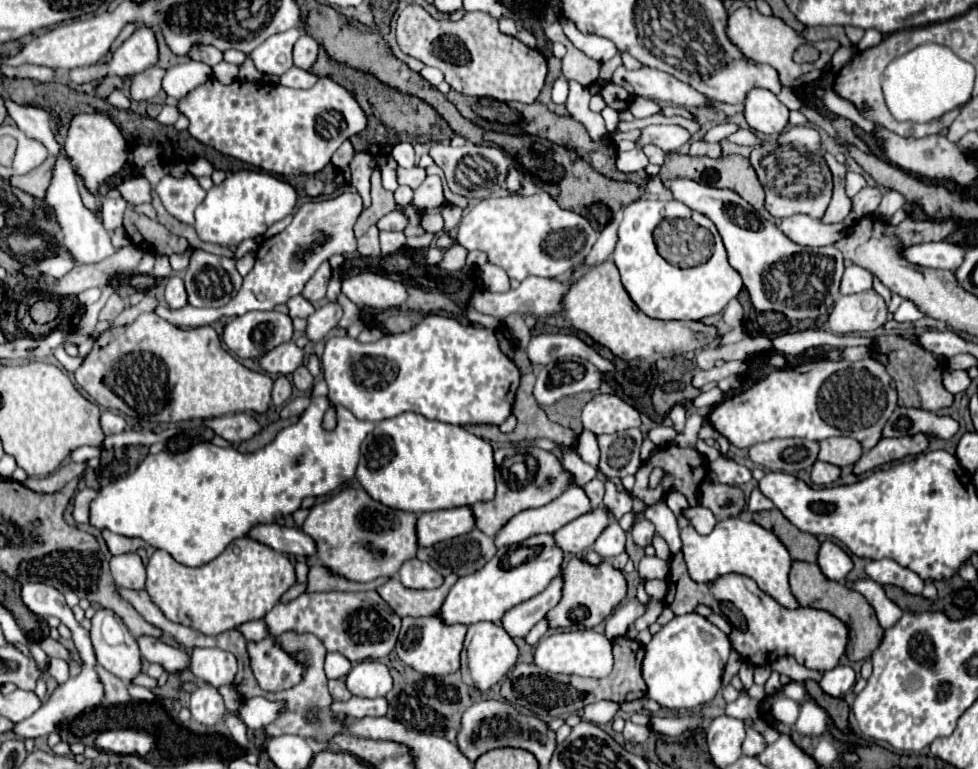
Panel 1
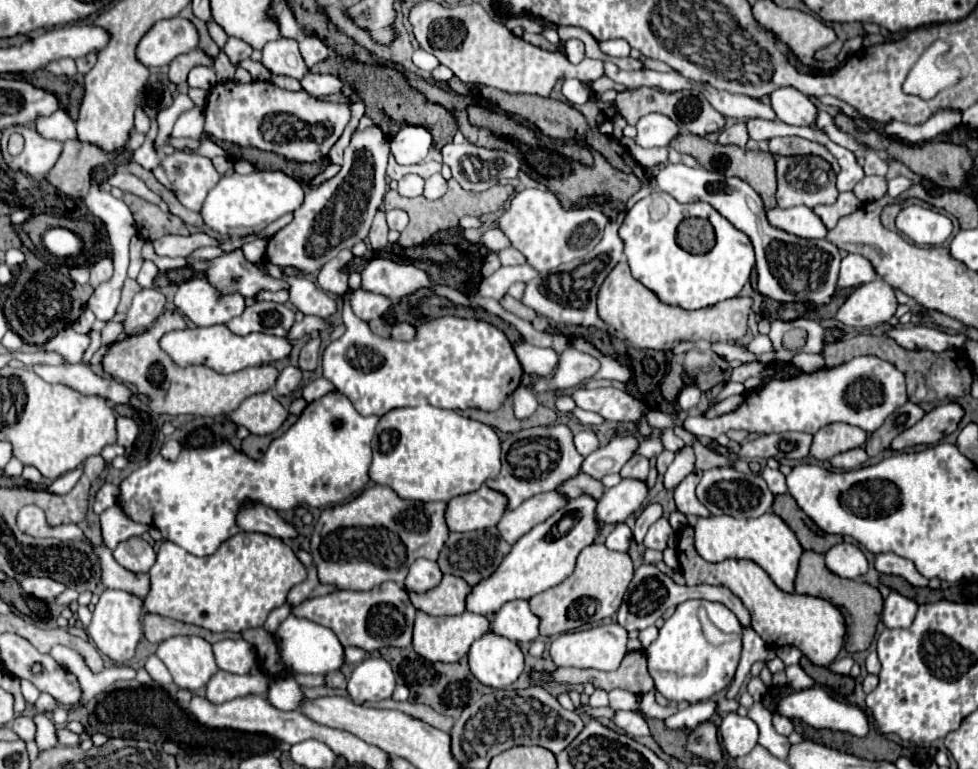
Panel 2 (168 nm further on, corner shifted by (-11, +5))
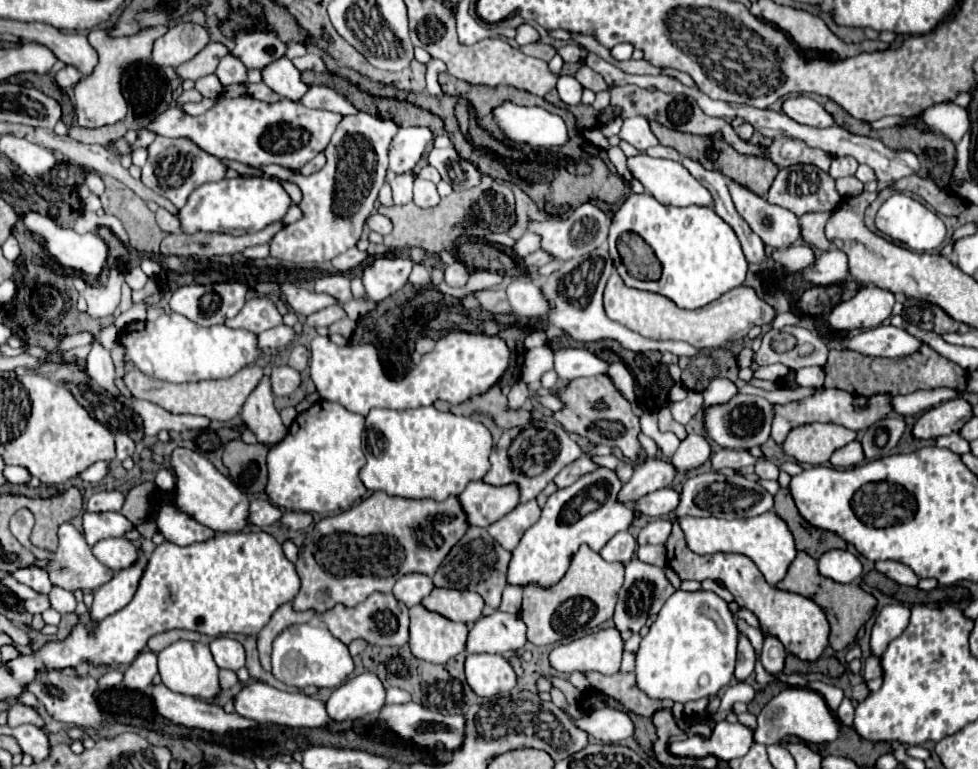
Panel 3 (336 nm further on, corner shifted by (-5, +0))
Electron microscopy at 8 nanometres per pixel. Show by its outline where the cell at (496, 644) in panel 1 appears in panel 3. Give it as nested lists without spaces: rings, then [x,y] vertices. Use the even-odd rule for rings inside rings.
[[[469,654],[465,660],[467,684],[479,698],[493,698],[515,688],[517,676],[507,658],[499,654]]]

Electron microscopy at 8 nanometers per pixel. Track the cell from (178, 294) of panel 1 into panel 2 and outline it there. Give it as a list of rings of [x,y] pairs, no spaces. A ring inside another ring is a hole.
[[[193,277],[179,285],[175,293],[175,307],[195,325],[211,327],[227,323],[245,311],[245,301],[239,295],[219,297],[205,279]]]

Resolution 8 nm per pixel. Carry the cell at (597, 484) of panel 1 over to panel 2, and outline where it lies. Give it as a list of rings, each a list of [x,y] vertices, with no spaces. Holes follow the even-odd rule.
[[[581,473],[579,477],[573,477],[571,481],[567,481],[567,485],[561,485],[557,491],[563,493],[565,497],[573,497],[573,499],[581,497],[581,495],[589,495],[593,499],[599,499],[603,495],[605,487],[599,479]]]

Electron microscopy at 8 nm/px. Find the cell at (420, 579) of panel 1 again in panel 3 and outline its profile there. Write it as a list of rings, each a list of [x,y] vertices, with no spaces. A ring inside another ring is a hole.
[[[407,574],[403,578],[399,578],[393,586],[393,596],[403,602],[405,606],[415,606],[421,604],[425,596],[431,594],[433,590],[433,582],[429,576],[425,574]]]

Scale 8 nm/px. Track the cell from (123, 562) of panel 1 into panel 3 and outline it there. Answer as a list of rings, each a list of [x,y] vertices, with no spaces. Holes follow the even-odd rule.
[[[105,538],[91,548],[93,556],[111,570],[121,570],[137,560],[137,546],[127,538]]]

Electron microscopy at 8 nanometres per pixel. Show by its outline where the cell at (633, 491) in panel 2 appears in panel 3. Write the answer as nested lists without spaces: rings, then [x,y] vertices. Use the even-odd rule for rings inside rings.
[[[651,458],[635,468],[633,478],[621,488],[621,498],[625,498],[625,502],[631,504],[633,498],[641,498],[659,488],[667,488],[675,480],[675,476],[677,470],[669,460]]]

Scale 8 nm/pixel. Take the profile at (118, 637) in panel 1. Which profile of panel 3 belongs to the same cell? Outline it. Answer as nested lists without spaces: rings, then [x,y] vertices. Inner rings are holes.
[[[139,550],[135,564],[115,572],[115,576],[107,584],[103,584],[99,590],[95,590],[95,600],[91,606],[91,616],[95,622],[125,608],[131,602],[131,598],[137,592],[137,584],[141,580],[145,566],[147,566],[147,558]]]

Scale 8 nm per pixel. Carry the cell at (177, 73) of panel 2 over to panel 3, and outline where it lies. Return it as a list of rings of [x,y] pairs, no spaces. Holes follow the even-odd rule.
[[[209,42],[193,60],[181,64],[177,68],[177,74],[183,76],[183,78],[191,78],[191,80],[197,80],[201,76],[207,76],[207,74],[213,74],[219,60],[223,56],[227,56],[229,50],[225,44],[221,42]]]

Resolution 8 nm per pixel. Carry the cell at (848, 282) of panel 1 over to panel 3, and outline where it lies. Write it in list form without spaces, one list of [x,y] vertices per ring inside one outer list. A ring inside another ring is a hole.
[[[831,248],[823,254],[815,256],[813,266],[805,268],[805,280],[813,282],[815,286],[829,286],[829,284],[839,284],[849,276],[847,268],[847,258],[841,250]]]

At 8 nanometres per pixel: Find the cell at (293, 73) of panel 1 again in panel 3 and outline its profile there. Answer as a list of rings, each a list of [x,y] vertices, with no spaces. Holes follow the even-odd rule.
[[[311,86],[309,92],[301,98],[301,104],[307,106],[307,108],[331,110],[331,112],[337,112],[337,114],[343,114],[343,116],[357,112],[343,96],[339,96],[329,86]]]

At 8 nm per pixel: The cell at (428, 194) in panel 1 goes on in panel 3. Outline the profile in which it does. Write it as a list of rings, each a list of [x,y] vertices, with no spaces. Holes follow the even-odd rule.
[[[415,178],[415,188],[413,188],[413,202],[419,208],[431,208],[439,204],[439,194],[433,182],[423,180],[423,178]]]

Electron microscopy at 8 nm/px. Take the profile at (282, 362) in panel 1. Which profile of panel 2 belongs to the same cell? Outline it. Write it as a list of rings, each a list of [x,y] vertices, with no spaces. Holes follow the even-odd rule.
[[[225,325],[211,327],[187,327],[185,331],[167,333],[161,341],[161,349],[167,351],[177,365],[207,365],[217,373],[233,373],[253,365],[265,365],[281,361],[291,355],[291,343],[285,337],[267,337],[265,333],[249,333],[247,337],[233,335]]]

